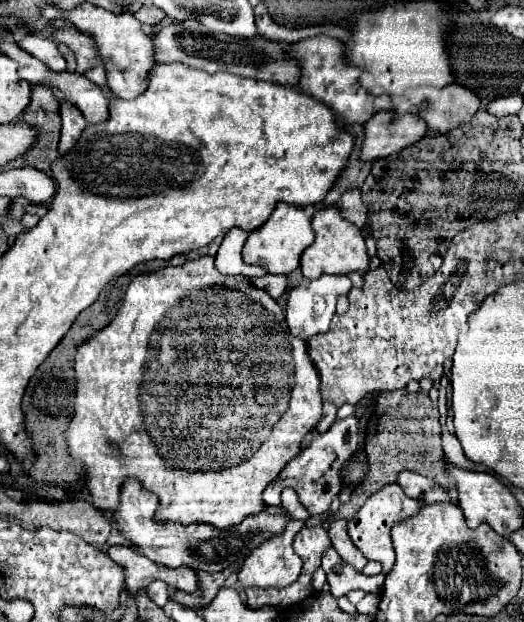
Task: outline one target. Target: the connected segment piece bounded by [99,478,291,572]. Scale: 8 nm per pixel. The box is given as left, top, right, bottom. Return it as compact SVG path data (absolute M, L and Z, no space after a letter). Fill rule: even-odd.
M127 478L125 486L121 488L119 494L119 508L111 510L101 510L99 512L109 518L111 522L117 524L117 530L135 546L143 556L153 560L155 564L163 564L167 568L179 568L187 566L205 572L219 572L229 566L239 568L243 560L265 540L271 536L279 534L285 530L287 522L291 520L285 510L271 514L271 508L267 506L263 512L257 516L245 518L239 526L235 528L213 528L209 524L177 524L177 522L159 522L155 520L155 512L159 508L159 498L153 492L147 492L137 478Z

